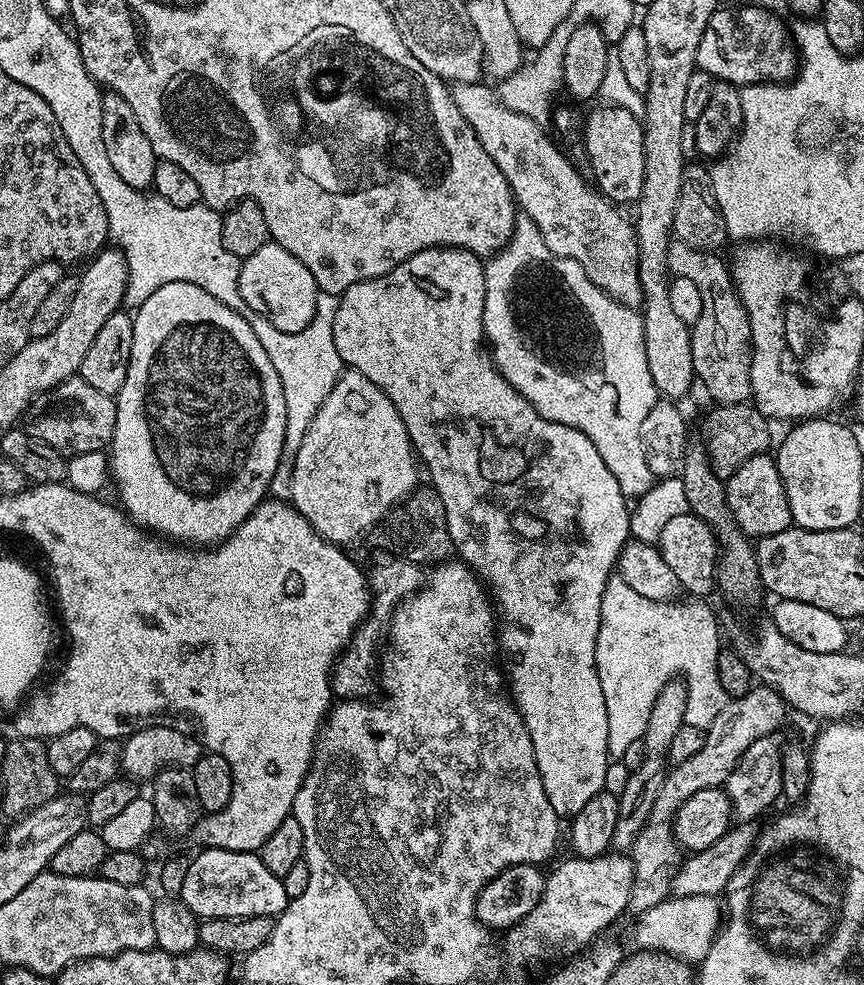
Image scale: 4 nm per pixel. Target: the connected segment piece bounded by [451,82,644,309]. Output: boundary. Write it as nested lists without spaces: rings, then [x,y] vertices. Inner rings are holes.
[[[484,82],[457,84],[451,89],[454,106],[474,130],[482,150],[490,154],[494,166],[502,170],[519,211],[538,226],[546,246],[556,256],[570,258],[586,270],[590,282],[610,298],[628,308],[643,305],[642,286],[638,282],[638,246],[631,219],[600,195],[585,177],[579,176],[556,148],[556,142],[542,129],[541,121],[510,110]]]

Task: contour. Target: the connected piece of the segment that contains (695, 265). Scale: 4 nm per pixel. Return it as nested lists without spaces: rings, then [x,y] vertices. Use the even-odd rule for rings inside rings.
[[[673,239],[668,245],[668,270],[672,276],[690,278],[698,291],[702,293],[702,318],[691,325],[692,334],[692,370],[697,381],[704,383],[704,388],[713,396],[717,405],[745,403],[751,397],[750,366],[752,365],[752,335],[746,310],[736,293],[736,285],[732,282],[732,274],[727,263],[719,260],[712,250],[691,248],[689,244]]]

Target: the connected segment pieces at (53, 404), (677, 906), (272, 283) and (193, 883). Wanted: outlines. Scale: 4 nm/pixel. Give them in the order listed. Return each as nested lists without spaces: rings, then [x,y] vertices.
[[[74,375],[66,382],[36,396],[22,417],[22,427],[38,442],[54,446],[59,452],[104,452],[111,445],[116,421],[116,401],[113,397],[94,390],[90,382]]]
[[[677,896],[639,913],[635,919],[637,949],[673,956],[685,962],[699,962],[708,953],[720,931],[722,904],[715,896]]]
[[[275,242],[263,244],[254,254],[243,257],[238,274],[238,290],[242,294],[242,302],[259,314],[265,325],[283,332],[302,330],[314,318],[316,309],[316,293],[314,274]]]
[[[205,848],[188,863],[182,890],[178,893],[185,906],[199,919],[237,920],[240,917],[277,917],[284,912],[289,899],[283,877],[271,873],[254,852]]]

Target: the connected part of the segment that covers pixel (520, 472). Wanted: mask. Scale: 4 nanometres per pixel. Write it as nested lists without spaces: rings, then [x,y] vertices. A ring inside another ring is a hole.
[[[427,248],[406,258],[406,262],[394,266],[394,270],[378,278],[358,282],[340,293],[332,327],[334,346],[338,346],[338,354],[344,365],[370,378],[370,382],[374,382],[374,386],[378,386],[378,390],[382,390],[382,394],[394,402],[394,410],[398,410],[410,434],[419,463],[428,467],[431,487],[442,498],[442,506],[446,506],[446,526],[450,530],[455,555],[487,585],[498,609],[499,619],[508,623],[501,623],[498,628],[498,648],[503,656],[502,672],[506,677],[506,688],[512,703],[520,711],[520,717],[524,719],[530,742],[534,742],[534,758],[538,762],[538,774],[542,778],[546,798],[550,798],[550,806],[554,806],[557,816],[571,818],[578,814],[578,810],[582,810],[582,806],[586,806],[586,802],[590,802],[590,798],[594,798],[594,794],[605,791],[607,784],[604,783],[608,780],[610,757],[606,738],[606,700],[602,698],[602,682],[598,682],[594,646],[598,642],[602,594],[606,590],[606,582],[613,576],[616,559],[630,539],[630,504],[618,486],[618,478],[614,478],[606,462],[602,462],[598,446],[594,446],[594,442],[590,442],[582,430],[542,418],[542,414],[538,414],[538,410],[534,410],[534,406],[530,406],[530,402],[526,402],[526,398],[522,398],[522,394],[518,394],[518,390],[514,390],[514,386],[502,378],[484,338],[485,298],[486,282],[481,257],[461,248]]]

